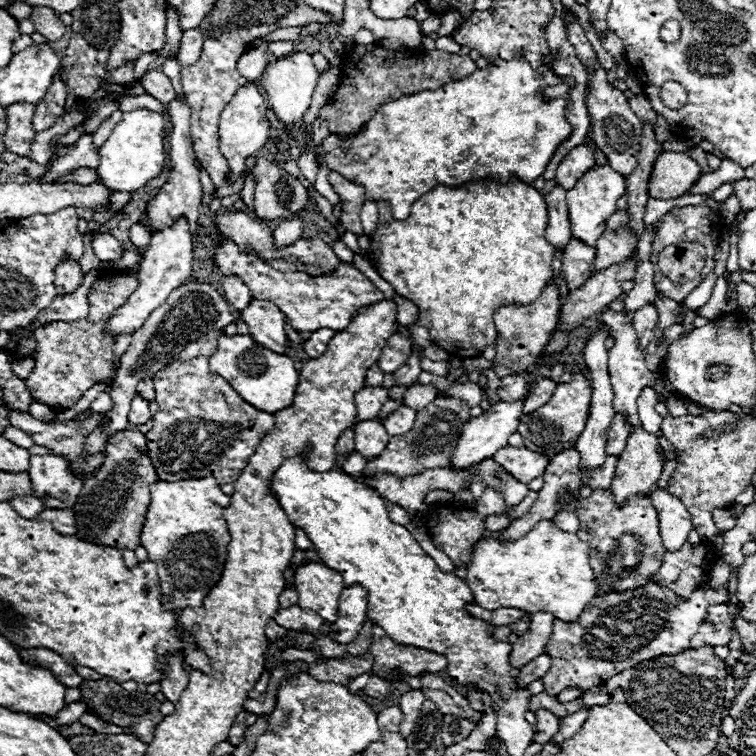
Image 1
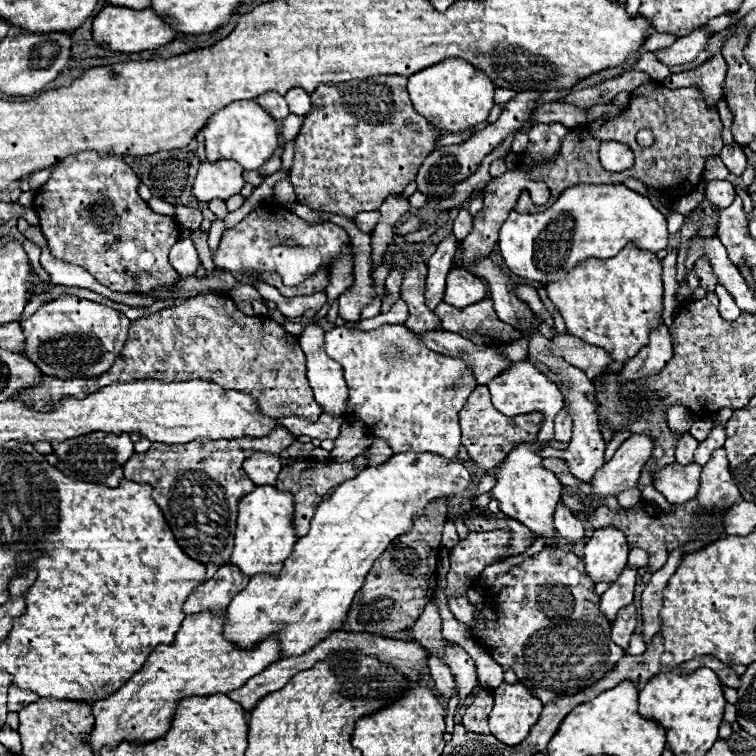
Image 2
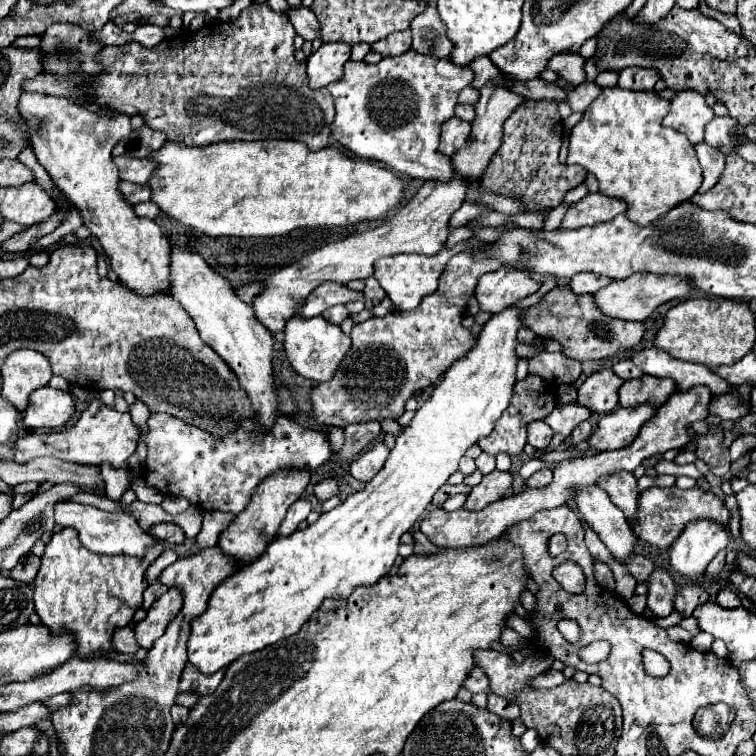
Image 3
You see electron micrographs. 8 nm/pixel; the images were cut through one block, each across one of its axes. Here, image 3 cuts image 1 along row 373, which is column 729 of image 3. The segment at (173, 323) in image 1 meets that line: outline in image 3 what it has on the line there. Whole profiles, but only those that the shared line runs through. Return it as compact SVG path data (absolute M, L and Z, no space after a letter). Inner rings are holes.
M716 116L708 124L704 142L718 148L724 156L730 156L730 154L736 154L736 148L746 144L748 138L744 136L744 128L734 118L730 118L730 116L718 118Z

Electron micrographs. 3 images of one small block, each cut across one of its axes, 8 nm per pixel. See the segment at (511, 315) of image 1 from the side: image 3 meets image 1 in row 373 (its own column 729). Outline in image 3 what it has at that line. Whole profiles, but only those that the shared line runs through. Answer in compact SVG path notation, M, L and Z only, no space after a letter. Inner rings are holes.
M676 486L672 488L648 488L640 494L640 510L636 514L636 524L632 524L634 534L658 548L668 548L674 544L678 534L686 528L688 522L694 520L714 520L722 526L728 526L730 522L730 512L726 504L714 494L714 492L704 492L700 488L690 488L690 490L680 490Z

